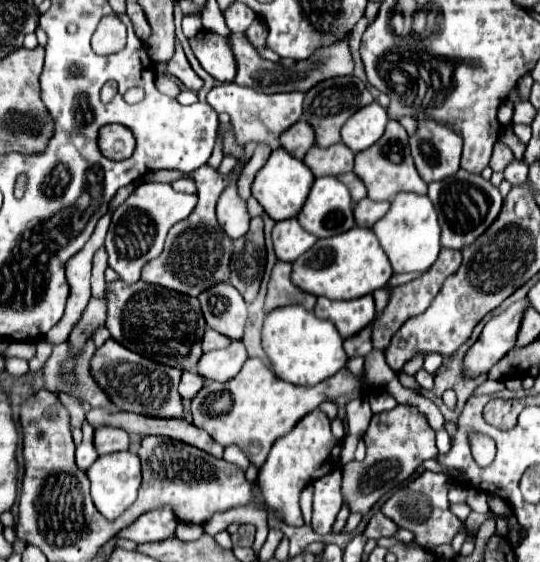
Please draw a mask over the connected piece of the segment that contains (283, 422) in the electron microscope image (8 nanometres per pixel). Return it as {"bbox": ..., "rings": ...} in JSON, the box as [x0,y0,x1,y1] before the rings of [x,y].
{"bbox":[192,350,444,466],"rings":[[[372,350],[370,356],[366,356],[364,364],[364,374],[354,376],[348,372],[348,368],[342,368],[334,376],[330,376],[326,382],[320,382],[316,386],[294,386],[284,380],[280,380],[272,368],[268,368],[260,358],[248,358],[242,370],[228,382],[206,382],[206,386],[194,396],[192,400],[192,416],[194,424],[202,430],[206,430],[218,444],[230,446],[238,444],[248,456],[250,462],[256,466],[262,466],[272,444],[276,442],[278,436],[284,436],[290,432],[298,420],[302,420],[308,412],[316,410],[322,402],[330,400],[334,402],[336,398],[344,394],[352,394],[354,390],[386,390],[390,392],[398,404],[414,406],[418,408],[430,422],[434,430],[440,430],[444,426],[442,412],[436,408],[436,404],[422,394],[416,394],[408,388],[404,388],[398,380],[398,374],[390,370],[390,366],[384,360],[382,350]]]}

